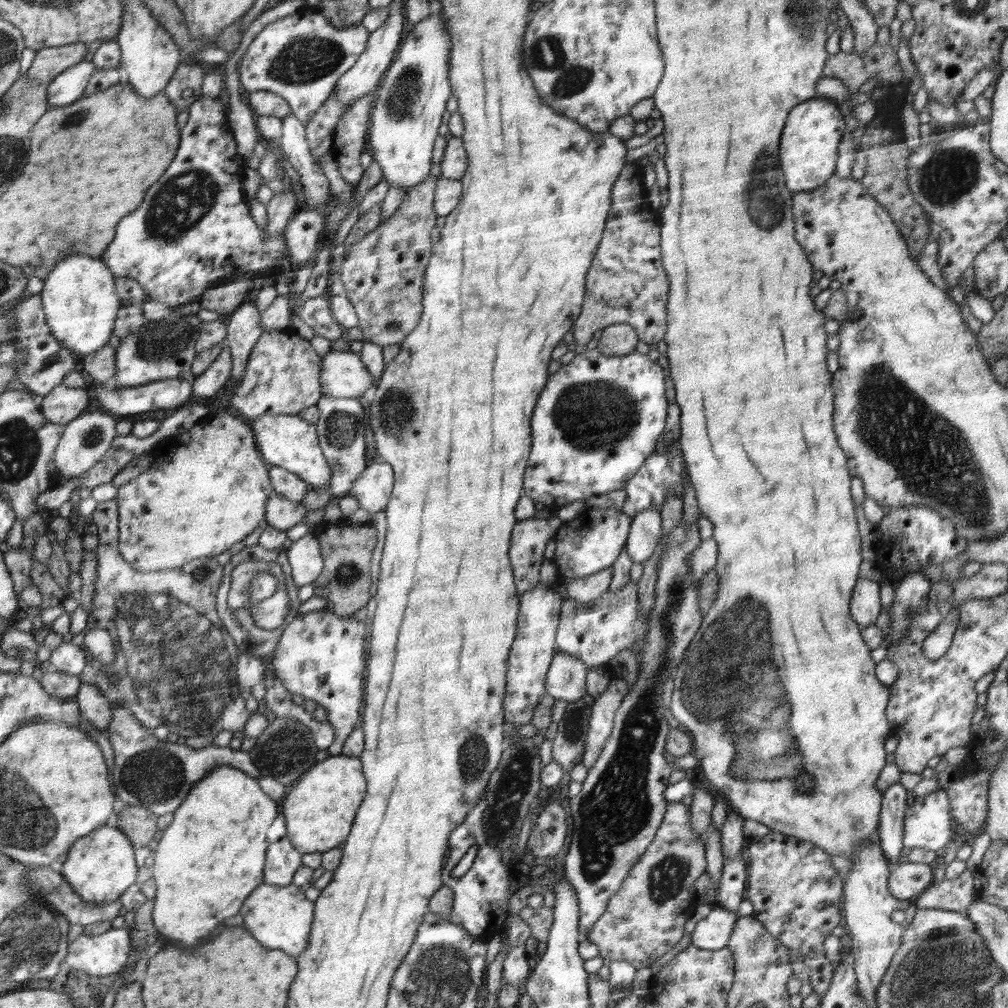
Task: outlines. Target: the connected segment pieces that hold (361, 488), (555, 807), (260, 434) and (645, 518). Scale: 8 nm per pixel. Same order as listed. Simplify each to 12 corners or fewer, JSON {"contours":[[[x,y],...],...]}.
{"contours":[[[372,462],[348,495],[376,514],[394,484],[390,463]],[[560,800],[541,808],[528,836],[535,857],[556,856],[566,840]],[[298,415],[253,421],[263,457],[316,491],[333,470],[318,427]],[[662,511],[638,513],[626,553],[632,563],[655,554],[663,537]]]}

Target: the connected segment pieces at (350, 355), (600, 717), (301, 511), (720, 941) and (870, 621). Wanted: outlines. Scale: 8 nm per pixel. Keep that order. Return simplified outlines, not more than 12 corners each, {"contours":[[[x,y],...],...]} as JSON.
{"contours":[[[330,349],[322,396],[367,399],[373,378],[358,353]],[[609,682],[594,698],[583,765],[589,769],[613,729],[629,685]],[[273,491],[267,525],[280,531],[304,522],[306,509]],[[714,904],[696,923],[691,944],[704,950],[727,946],[738,916]],[[860,579],[850,614],[862,629],[880,614],[880,581]]]}

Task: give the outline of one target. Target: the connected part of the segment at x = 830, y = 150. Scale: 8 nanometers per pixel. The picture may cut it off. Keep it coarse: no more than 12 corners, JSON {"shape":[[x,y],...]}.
{"shape":[[835,101],[790,110],[779,144],[790,193],[835,174],[849,130]]}

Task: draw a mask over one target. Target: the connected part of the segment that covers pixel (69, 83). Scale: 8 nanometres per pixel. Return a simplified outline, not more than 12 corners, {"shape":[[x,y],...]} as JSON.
{"shape":[[92,61],[64,70],[48,86],[47,102],[68,106],[84,96]]}

